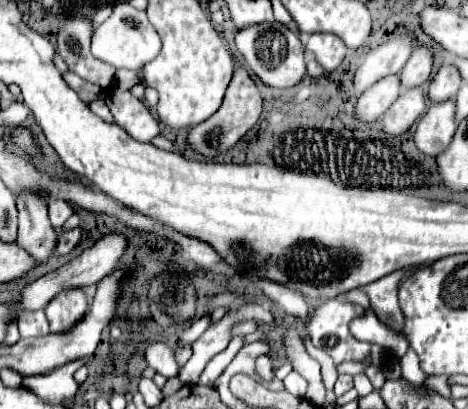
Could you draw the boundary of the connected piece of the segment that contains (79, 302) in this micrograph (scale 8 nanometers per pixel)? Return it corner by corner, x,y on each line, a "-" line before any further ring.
70,289
60,293
56,301
50,301
46,309
46,317
50,321
52,333
66,333
80,321
88,311
88,301
84,289

